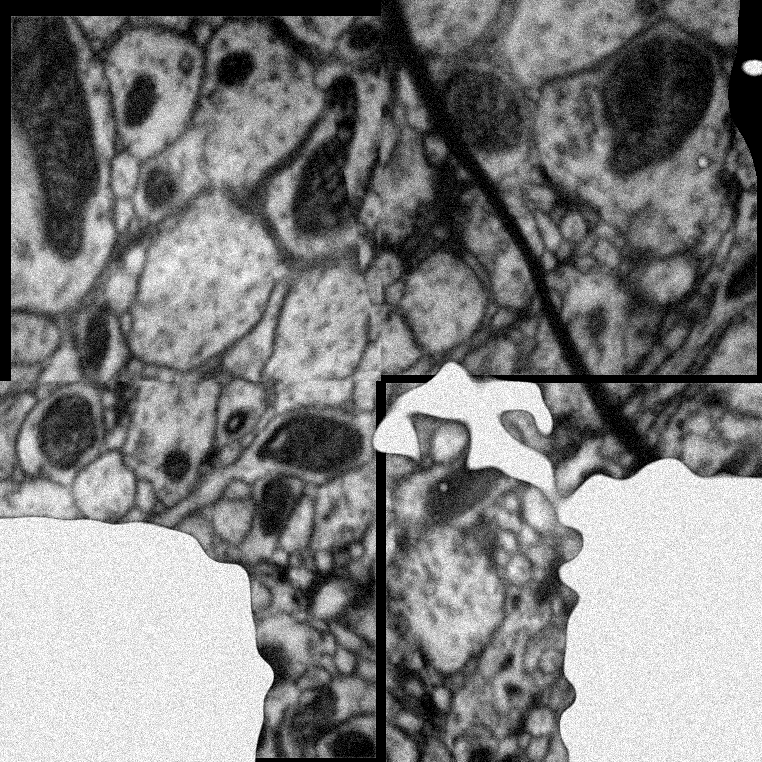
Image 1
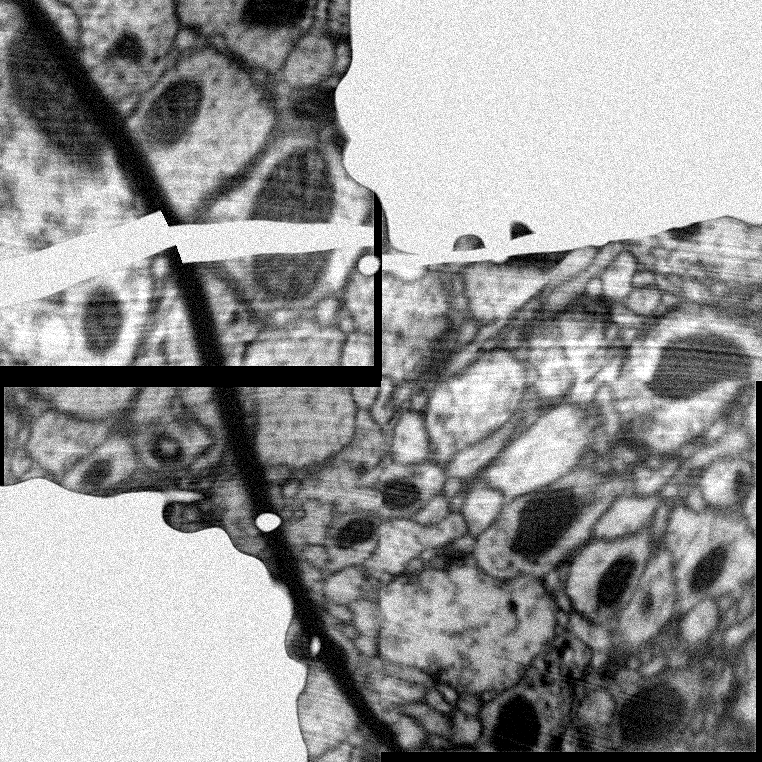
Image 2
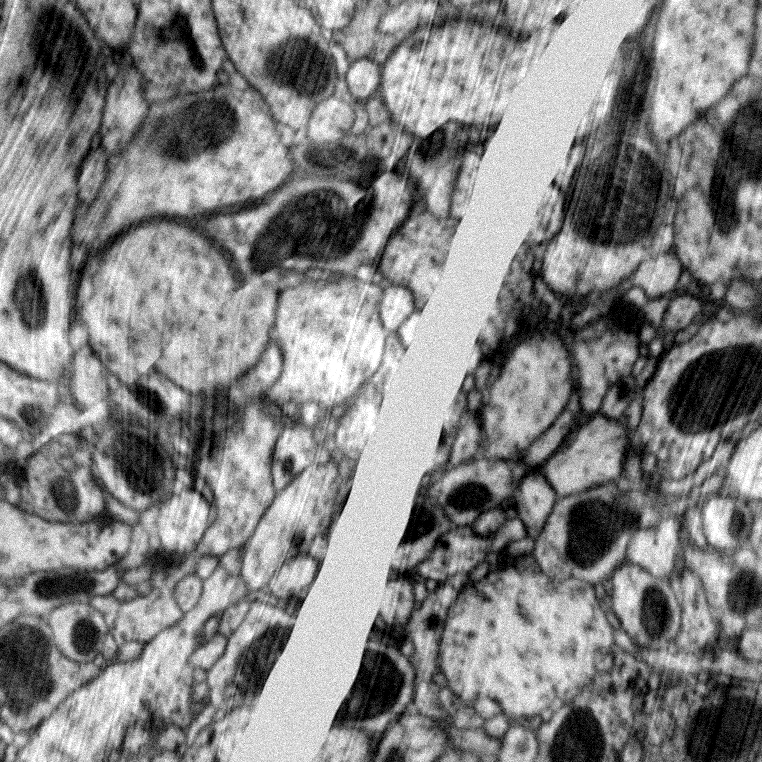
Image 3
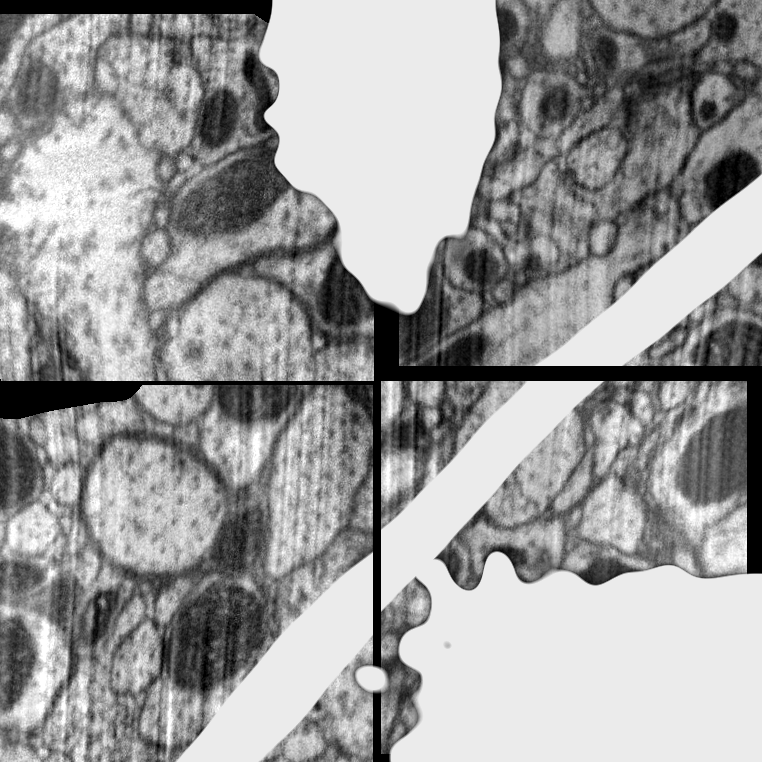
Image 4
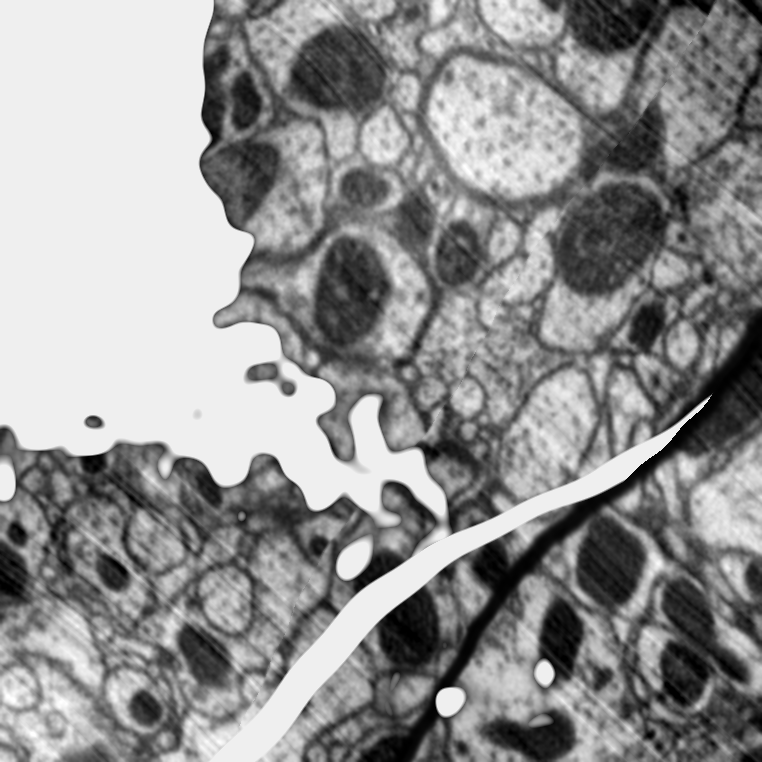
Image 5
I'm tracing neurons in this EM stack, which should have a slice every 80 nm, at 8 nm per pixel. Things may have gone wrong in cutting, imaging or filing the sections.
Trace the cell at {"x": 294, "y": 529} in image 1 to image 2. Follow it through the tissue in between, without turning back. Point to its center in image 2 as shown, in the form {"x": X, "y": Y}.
{"x": 342, "y": 591}

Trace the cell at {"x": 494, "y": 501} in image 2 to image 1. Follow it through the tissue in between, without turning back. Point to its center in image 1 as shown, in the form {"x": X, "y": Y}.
{"x": 450, "y": 440}

